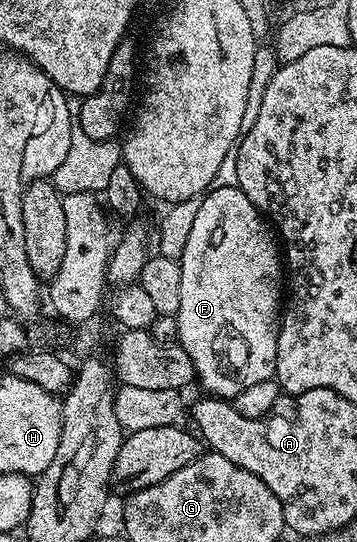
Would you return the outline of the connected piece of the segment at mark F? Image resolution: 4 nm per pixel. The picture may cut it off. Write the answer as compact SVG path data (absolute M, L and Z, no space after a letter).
M214 186L198 200L196 219L182 251L178 339L192 358L202 392L233 398L256 382L275 379L278 325L284 307L284 256L276 232L236 186Z

